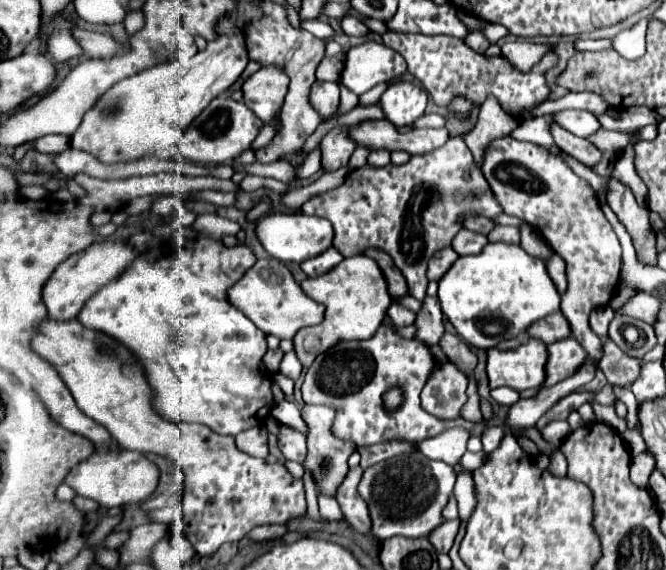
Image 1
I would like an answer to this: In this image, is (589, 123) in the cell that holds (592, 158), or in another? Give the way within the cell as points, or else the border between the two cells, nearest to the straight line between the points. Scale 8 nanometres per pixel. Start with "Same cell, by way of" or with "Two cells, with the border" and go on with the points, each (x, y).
Two cells, with the border (556, 124), (559, 124), (561, 127), (563, 127), (563, 129), (570, 131), (573, 135), (576, 135), (577, 137), (589, 138)

